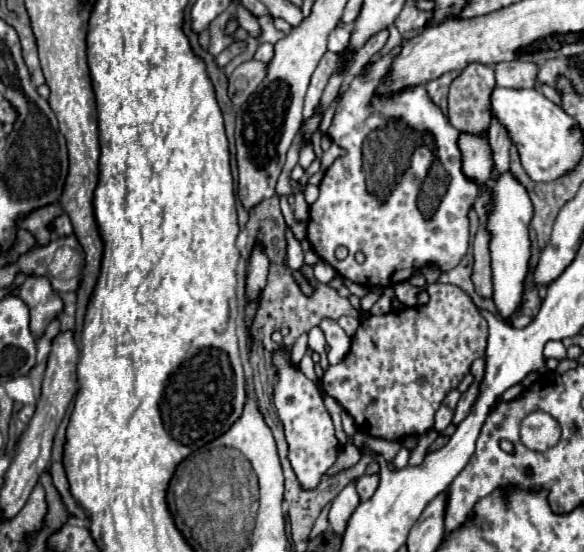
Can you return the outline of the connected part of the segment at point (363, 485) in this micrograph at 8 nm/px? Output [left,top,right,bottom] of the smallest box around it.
[356,475,378,501]

